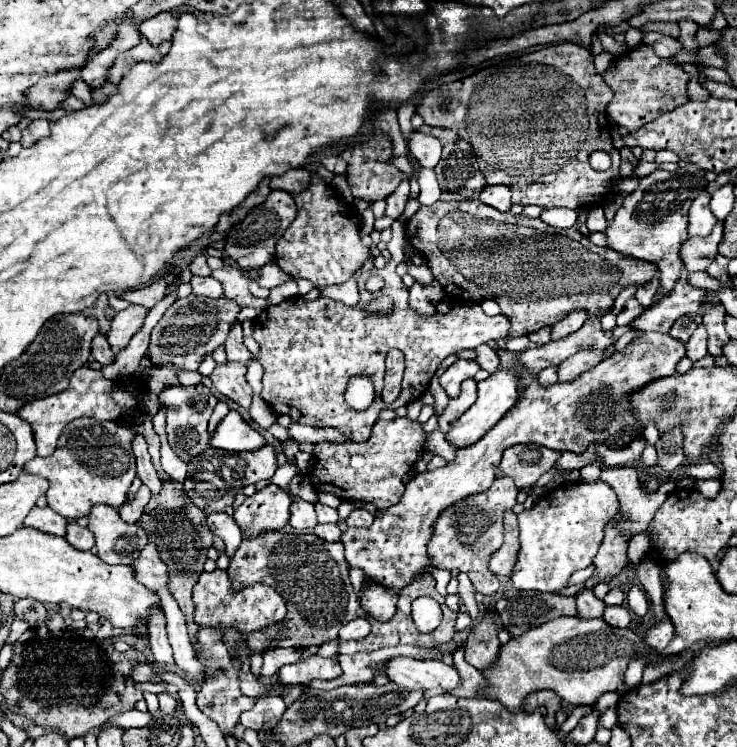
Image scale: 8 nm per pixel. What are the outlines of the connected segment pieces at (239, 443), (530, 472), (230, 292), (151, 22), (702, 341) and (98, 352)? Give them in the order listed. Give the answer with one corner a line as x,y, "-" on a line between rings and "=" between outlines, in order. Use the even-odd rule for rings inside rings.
230,409
230,413
218,423
214,435
210,437
210,447
224,451
254,451
264,445
264,437
254,431
238,411
=
512,445
504,451
496,477
512,477
518,489
530,489
546,471
552,469
558,451
542,445
=
226,265
224,269
216,269
212,271
212,277
216,277
222,285
224,285
224,295
226,299
238,303
240,307
268,307
268,301
266,299
258,299
250,293
248,285
250,285
250,275
232,267
232,265
=
162,11
156,17
152,17
140,25
140,33
154,47
158,47
162,41
172,39
176,29
178,29
178,13
176,11
=
698,325
698,329
694,331
694,335
690,337
690,341
686,343
686,355
692,361
698,361
704,355
708,355
708,351
706,351
706,329
702,325
=
98,333
96,339
92,341
92,355
94,355
94,359
96,359
100,365
110,365
110,363
116,359
116,355
112,353
106,337
100,335
100,333

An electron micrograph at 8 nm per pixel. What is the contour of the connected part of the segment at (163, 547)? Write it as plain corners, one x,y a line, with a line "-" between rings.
162,481
162,489
158,495
152,495
148,505
144,507
144,515
138,519
138,525
146,531
148,539
156,545
160,559
168,567
168,589
178,601
184,617
186,627
190,633
190,641
198,653
198,639
196,633
200,629
198,623
194,623
194,603
192,603
192,587
196,585
198,577
204,573
206,563
206,551
212,547
212,531
206,525
206,515
200,507
186,507
186,491
182,483
178,481

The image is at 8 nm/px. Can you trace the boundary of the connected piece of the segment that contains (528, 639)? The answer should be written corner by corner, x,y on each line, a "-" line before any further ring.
558,617
522,633
520,637
512,637
506,645
502,645
496,663
482,671
488,683
482,693
488,699
500,701
508,711
520,711
524,697
540,689
552,689
560,695
560,699
572,705
592,705
606,691
624,693
626,691
624,673
626,673
628,663
648,651
650,647
644,643
644,639
630,629
608,627
608,623
604,623
602,619
586,621
586,619
576,619
576,617

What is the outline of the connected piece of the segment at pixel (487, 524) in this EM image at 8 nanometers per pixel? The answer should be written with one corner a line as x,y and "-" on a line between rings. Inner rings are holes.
486,491
478,495
468,495
466,499
444,509
432,531
428,543
428,557
432,567
438,569
456,569
470,577
472,585
482,595
494,595
500,587
498,577
488,569
488,561
494,551
504,543
504,513
516,505
516,495
488,495

